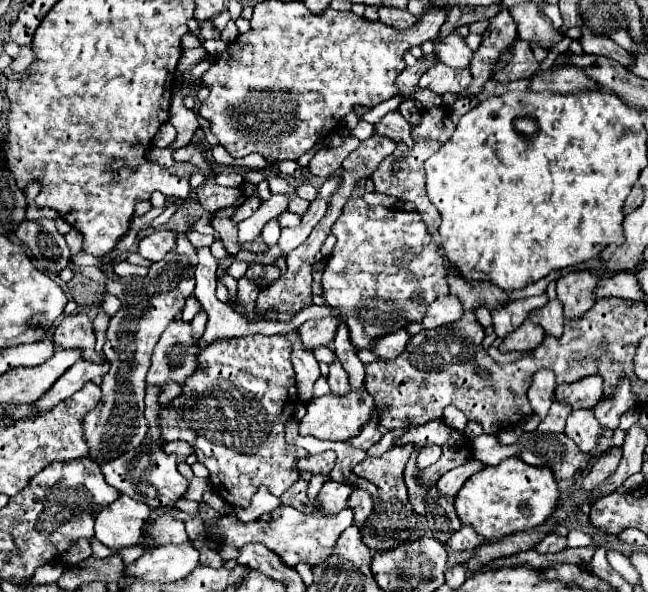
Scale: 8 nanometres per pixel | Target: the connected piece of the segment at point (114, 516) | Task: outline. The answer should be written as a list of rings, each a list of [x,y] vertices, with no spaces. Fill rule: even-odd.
[[[120,496],[96,516],[96,538],[110,550],[136,546],[150,514],[144,502]]]

